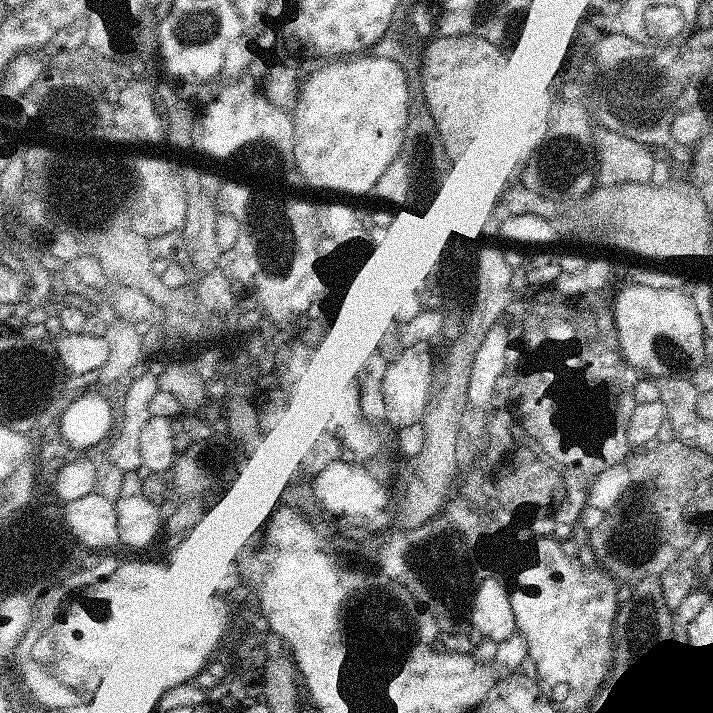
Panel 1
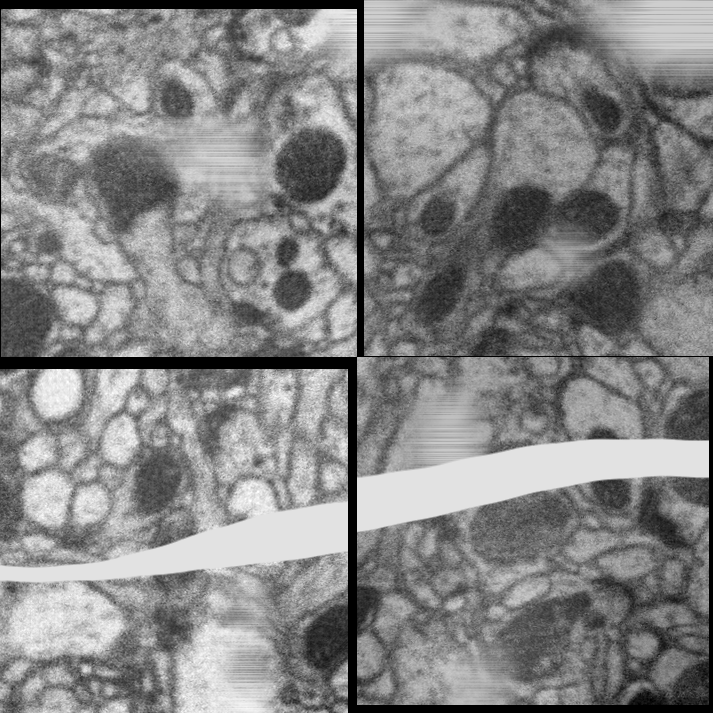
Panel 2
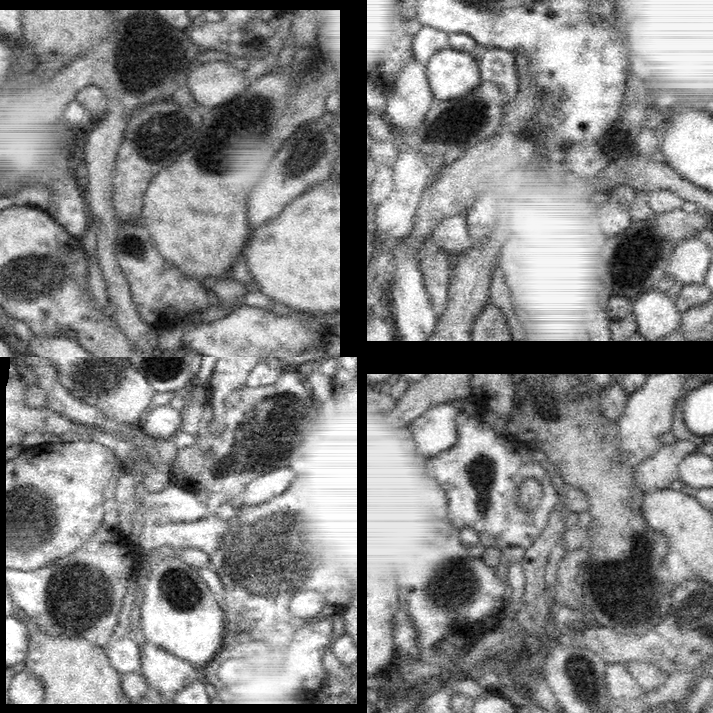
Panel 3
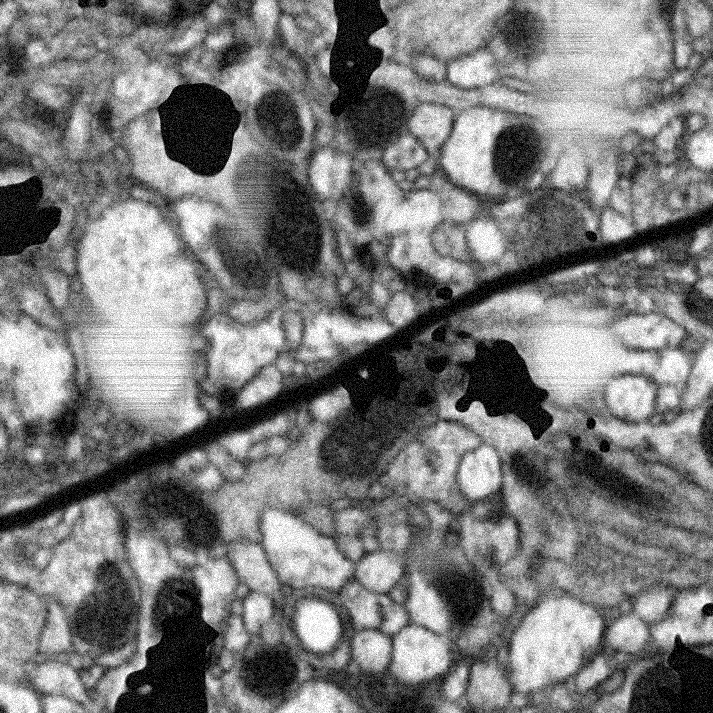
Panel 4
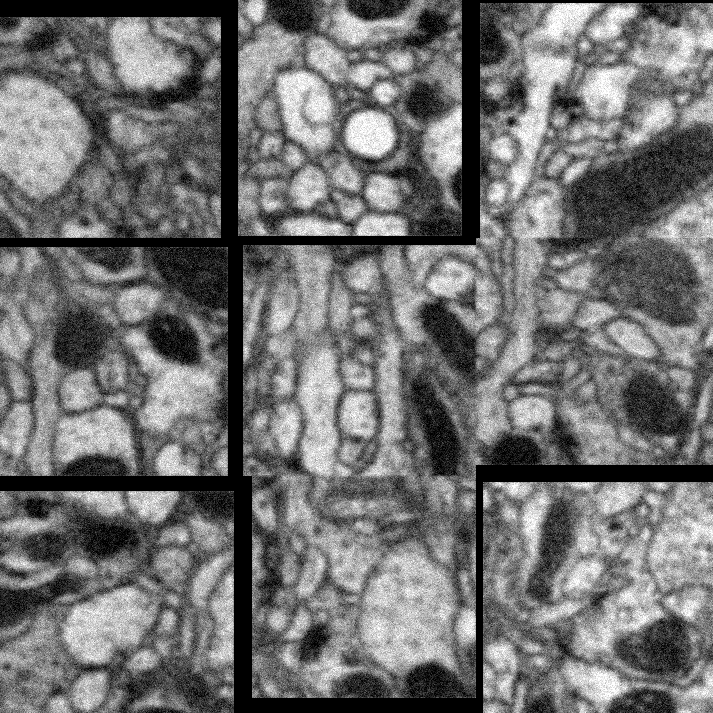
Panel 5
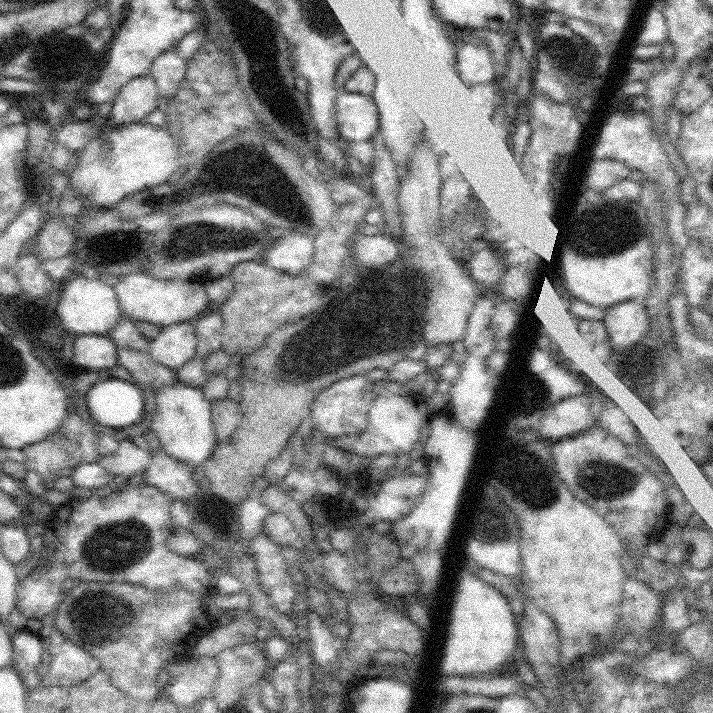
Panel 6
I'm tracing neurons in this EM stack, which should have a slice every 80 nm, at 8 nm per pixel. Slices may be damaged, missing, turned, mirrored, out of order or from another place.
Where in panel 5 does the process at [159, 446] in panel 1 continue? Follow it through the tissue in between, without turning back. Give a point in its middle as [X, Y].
[308, 186]

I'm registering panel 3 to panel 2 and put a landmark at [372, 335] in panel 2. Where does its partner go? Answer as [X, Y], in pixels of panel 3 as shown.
[415, 394]

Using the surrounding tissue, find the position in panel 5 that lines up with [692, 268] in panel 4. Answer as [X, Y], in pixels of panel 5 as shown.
[689, 440]

